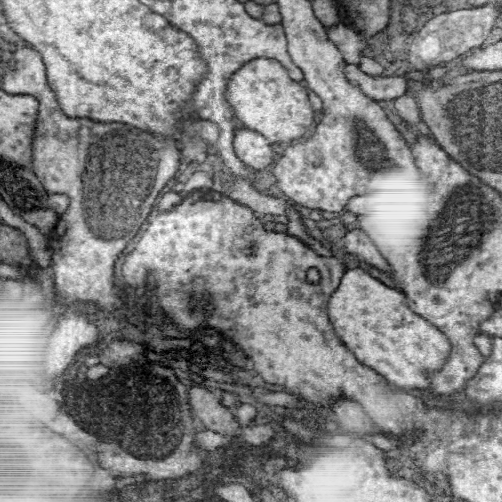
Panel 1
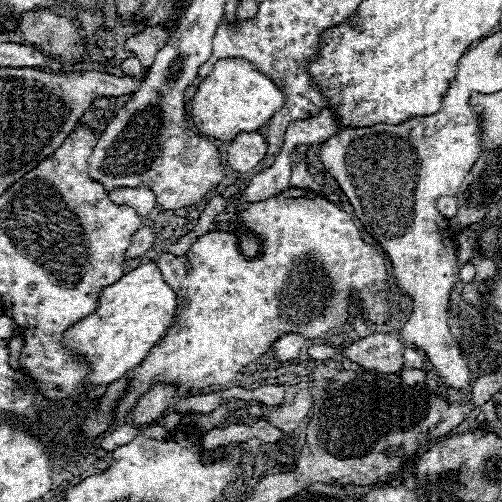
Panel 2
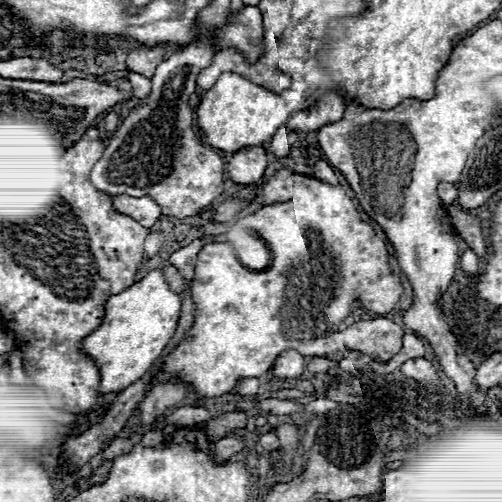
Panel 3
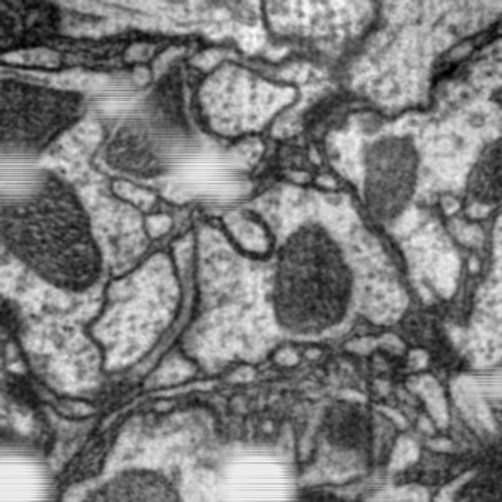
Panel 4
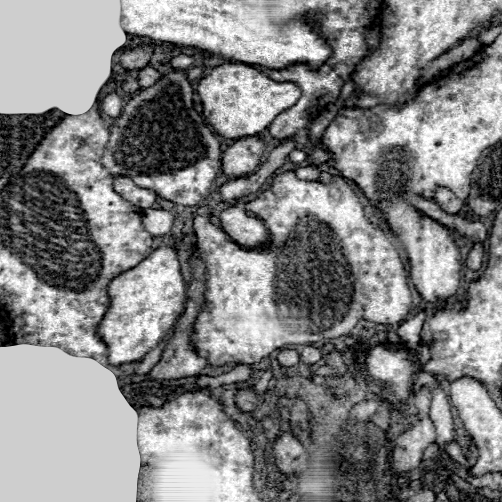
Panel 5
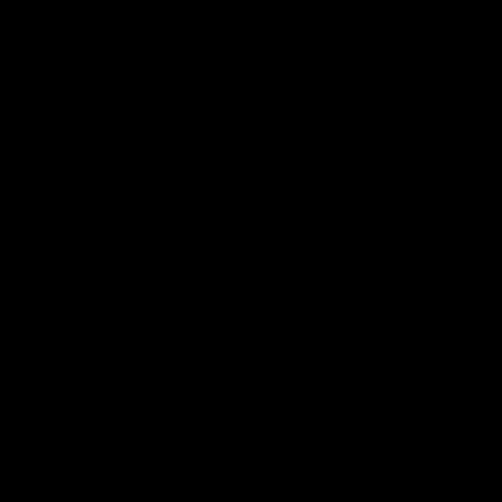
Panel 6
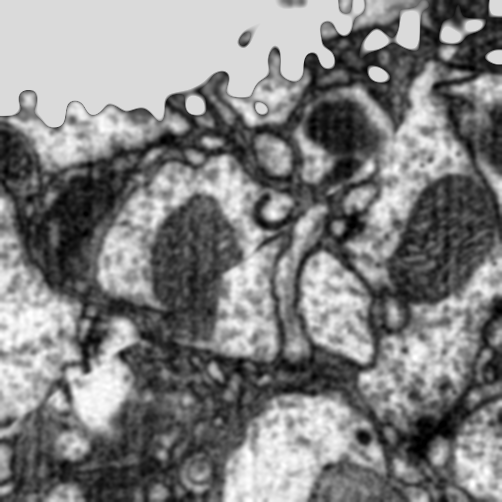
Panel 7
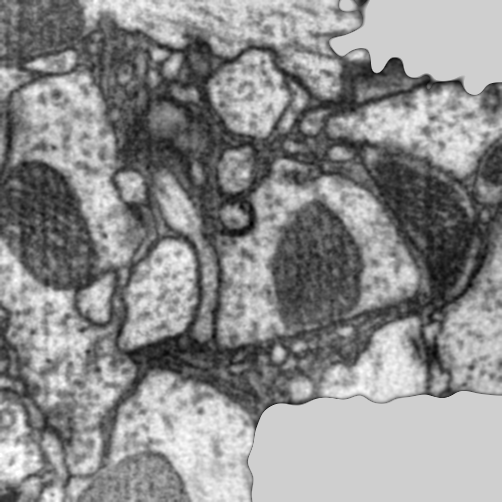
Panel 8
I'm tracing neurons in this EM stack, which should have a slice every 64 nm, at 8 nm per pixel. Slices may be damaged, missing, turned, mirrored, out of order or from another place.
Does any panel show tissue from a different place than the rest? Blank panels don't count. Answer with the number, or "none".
none

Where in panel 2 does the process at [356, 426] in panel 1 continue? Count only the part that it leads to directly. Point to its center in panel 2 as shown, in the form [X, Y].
[152, 406]

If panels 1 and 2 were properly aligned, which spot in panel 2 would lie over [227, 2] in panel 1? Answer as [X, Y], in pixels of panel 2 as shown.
[274, 2]

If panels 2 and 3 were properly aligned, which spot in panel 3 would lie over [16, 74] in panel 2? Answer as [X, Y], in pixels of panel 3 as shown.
[19, 87]

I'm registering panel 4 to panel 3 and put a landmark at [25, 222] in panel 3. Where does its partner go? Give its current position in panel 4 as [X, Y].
[22, 209]

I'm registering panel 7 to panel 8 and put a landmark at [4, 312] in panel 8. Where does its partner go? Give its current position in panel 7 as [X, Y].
[487, 322]

